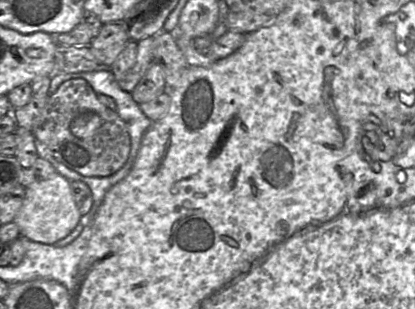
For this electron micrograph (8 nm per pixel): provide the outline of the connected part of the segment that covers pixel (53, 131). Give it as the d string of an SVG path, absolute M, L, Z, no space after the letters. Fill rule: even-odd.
M82 78L63 82L48 97L43 113L36 121L32 133L49 149L50 154L67 168L85 177L107 177L119 171L130 153L130 135L125 122L116 111L102 104L98 94ZM93 112L102 119L102 125L90 138L80 139L70 131L71 122L80 114Z

